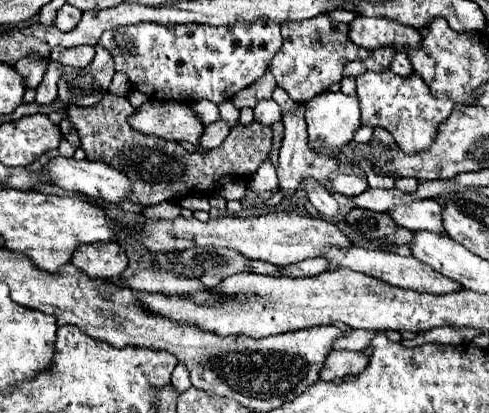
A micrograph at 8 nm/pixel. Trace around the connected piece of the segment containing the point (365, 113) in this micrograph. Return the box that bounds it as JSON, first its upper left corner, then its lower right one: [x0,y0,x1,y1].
[357,70,455,154]

